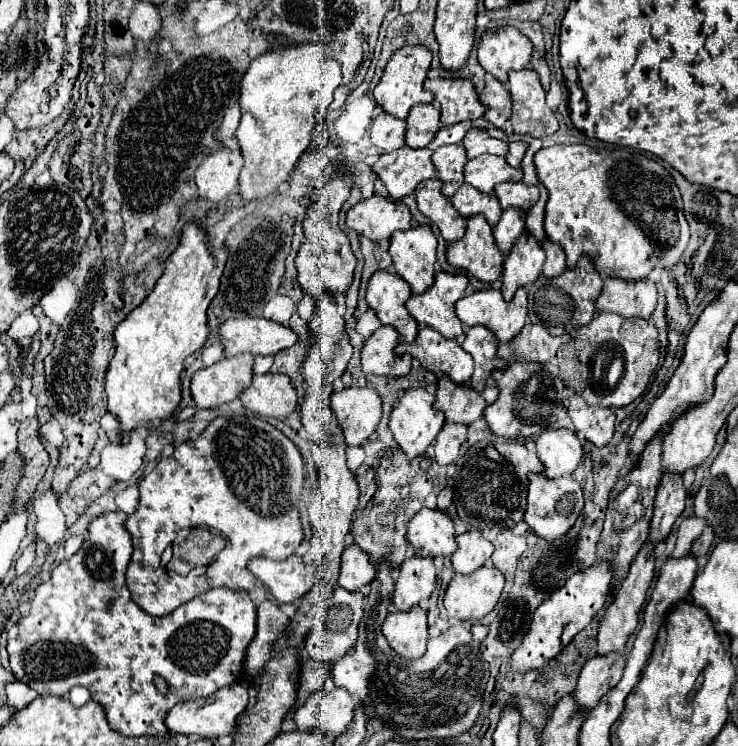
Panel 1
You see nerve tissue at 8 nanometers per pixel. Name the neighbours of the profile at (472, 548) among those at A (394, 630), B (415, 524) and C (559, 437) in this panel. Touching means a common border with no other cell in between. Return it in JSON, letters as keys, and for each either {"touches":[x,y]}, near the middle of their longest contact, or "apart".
{"A":"apart","B":{"touches":[456,546]},"C":"apart"}

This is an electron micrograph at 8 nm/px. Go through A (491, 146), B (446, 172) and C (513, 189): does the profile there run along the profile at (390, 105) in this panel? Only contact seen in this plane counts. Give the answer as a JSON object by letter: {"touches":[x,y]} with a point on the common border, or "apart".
{"A":"apart","B":"apart","C":"apart"}

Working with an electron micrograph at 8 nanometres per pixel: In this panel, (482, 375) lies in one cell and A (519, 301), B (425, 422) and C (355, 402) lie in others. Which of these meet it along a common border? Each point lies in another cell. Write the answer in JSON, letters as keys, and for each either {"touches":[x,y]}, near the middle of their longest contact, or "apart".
{"A":{"touches":[487,329]},"B":"apart","C":"apart"}

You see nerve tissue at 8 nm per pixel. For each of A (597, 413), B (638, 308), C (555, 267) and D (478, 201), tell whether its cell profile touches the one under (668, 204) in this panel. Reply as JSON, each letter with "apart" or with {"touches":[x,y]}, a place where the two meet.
{"A":"apart","B":{"touches":[622,278]},"C":{"touches":[560,248]},"D":"apart"}

